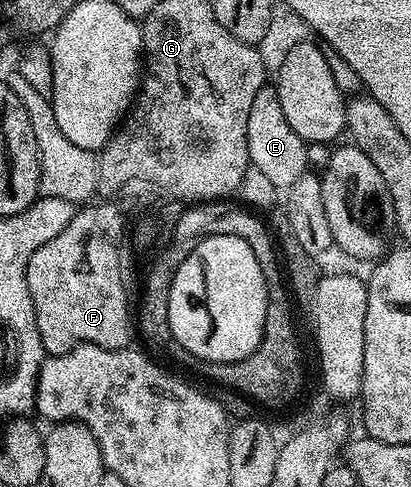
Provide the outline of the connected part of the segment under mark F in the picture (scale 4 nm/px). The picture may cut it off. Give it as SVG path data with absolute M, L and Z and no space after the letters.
M90 202L75 211L72 222L52 242L44 242L32 254L28 290L46 356L59 356L77 344L125 348L131 343L132 300L123 298L122 288L118 288L119 252L114 252L114 240L118 240L114 202Z

